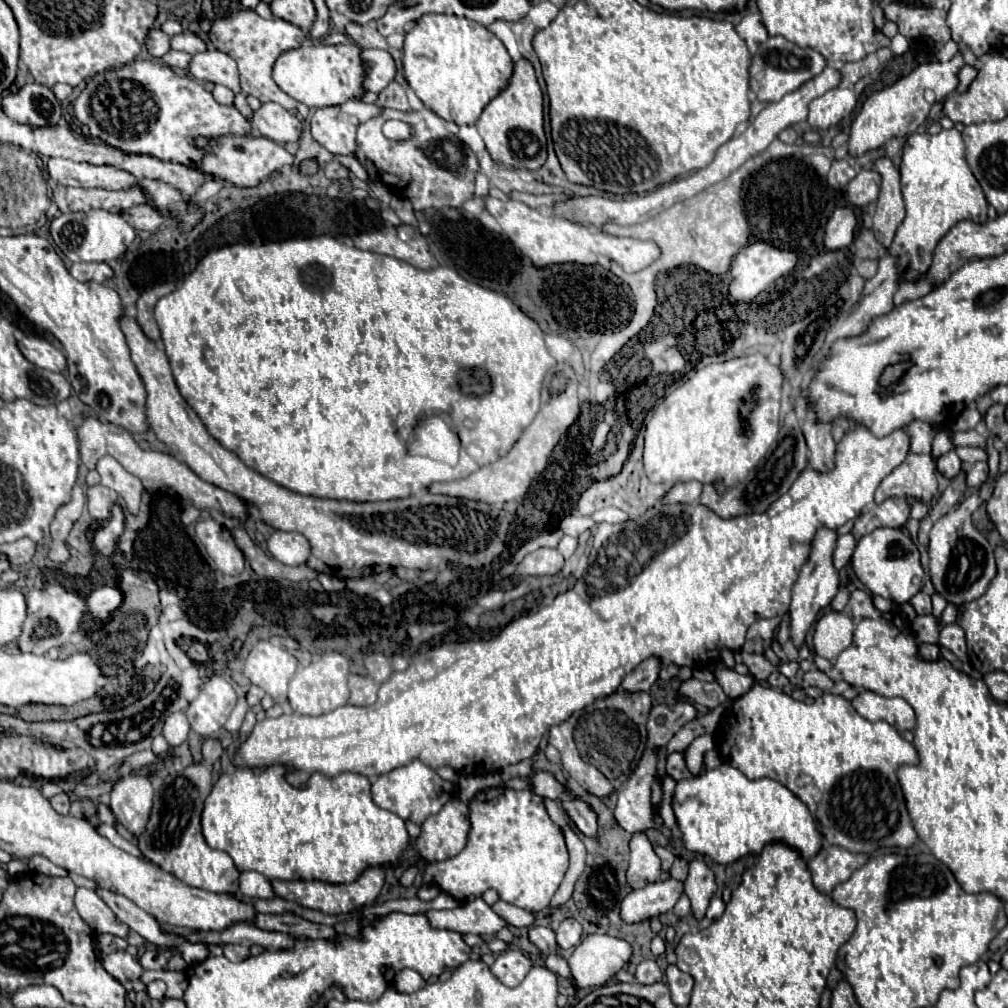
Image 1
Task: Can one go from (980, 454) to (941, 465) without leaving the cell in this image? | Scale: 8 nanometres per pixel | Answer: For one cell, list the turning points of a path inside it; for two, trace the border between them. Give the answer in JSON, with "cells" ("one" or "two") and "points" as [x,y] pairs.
{"cells":"two","points":[[954,450],[959,456],[959,458],[963,461],[965,466]]}

